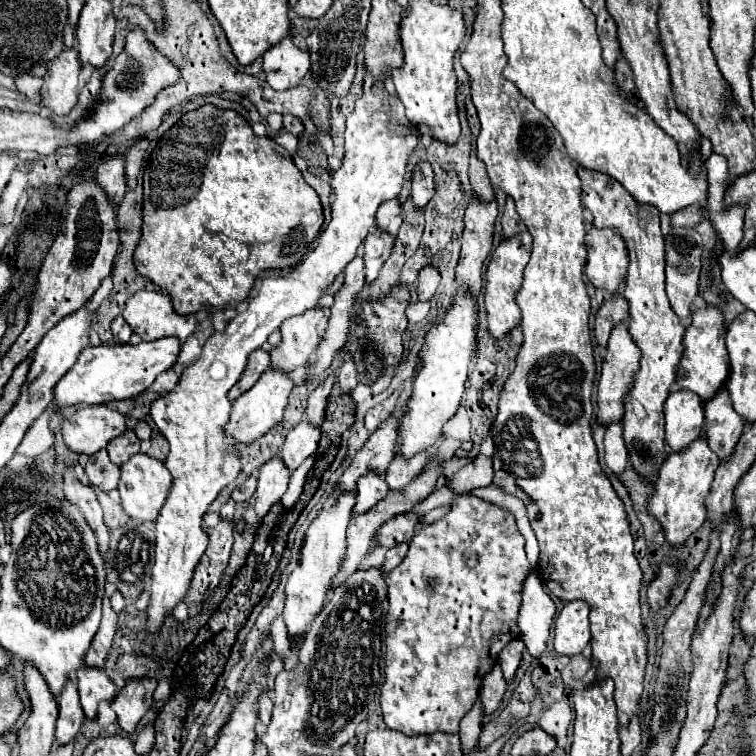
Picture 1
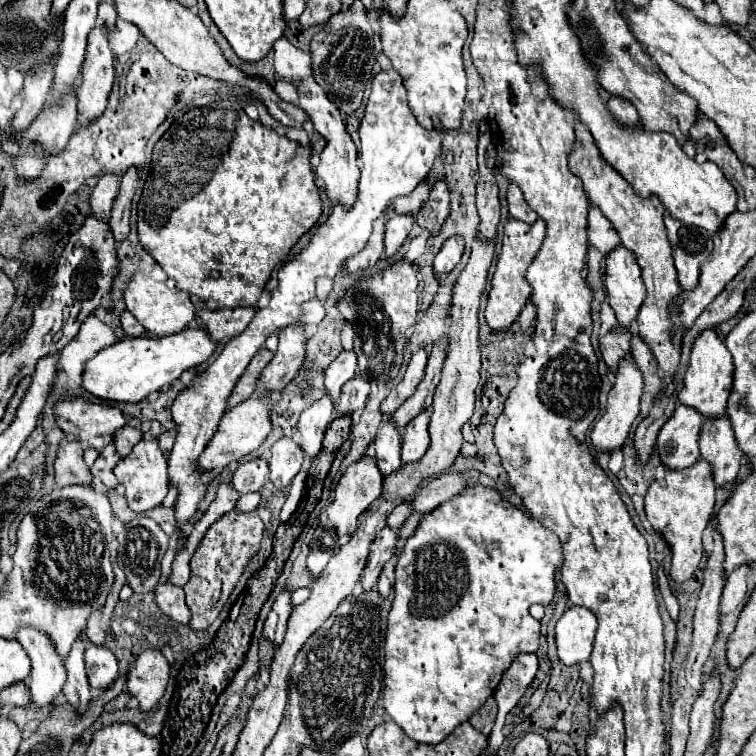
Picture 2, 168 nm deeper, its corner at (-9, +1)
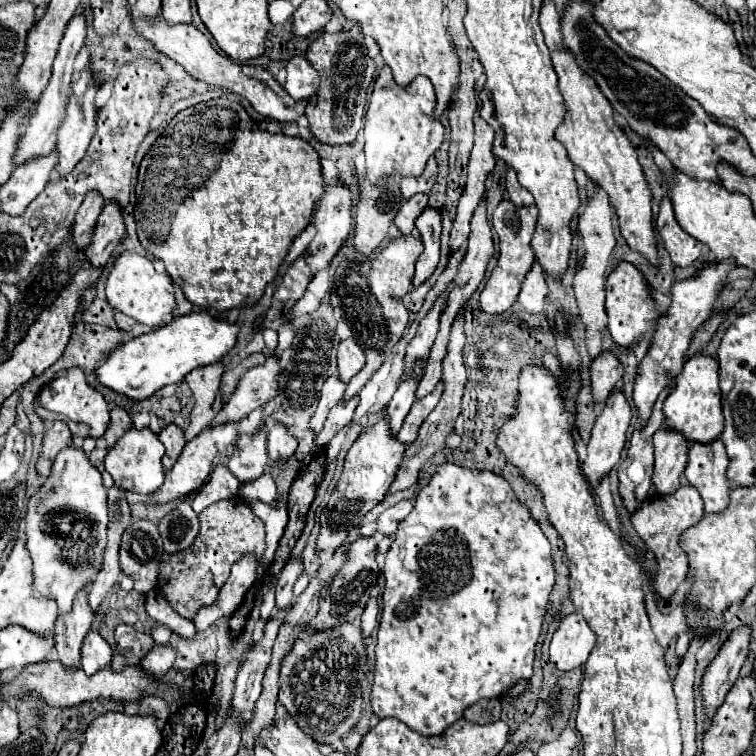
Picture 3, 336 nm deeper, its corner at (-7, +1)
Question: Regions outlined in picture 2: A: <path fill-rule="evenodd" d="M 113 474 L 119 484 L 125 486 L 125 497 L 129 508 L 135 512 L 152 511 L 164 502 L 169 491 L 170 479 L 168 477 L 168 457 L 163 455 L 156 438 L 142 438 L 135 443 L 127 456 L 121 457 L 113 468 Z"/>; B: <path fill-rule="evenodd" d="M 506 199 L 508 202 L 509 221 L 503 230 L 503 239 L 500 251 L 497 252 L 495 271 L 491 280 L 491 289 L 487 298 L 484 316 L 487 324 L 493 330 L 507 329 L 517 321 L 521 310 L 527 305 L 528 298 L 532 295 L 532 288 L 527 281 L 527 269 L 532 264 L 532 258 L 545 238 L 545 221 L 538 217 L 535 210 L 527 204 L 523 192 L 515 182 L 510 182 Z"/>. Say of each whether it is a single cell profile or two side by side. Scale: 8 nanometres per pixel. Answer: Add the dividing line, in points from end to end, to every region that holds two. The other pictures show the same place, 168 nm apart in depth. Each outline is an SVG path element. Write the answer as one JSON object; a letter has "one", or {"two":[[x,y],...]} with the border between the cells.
{"A":"one","B":{"two":[[537,216],[531,223],[525,223],[514,217],[511,218]]}}

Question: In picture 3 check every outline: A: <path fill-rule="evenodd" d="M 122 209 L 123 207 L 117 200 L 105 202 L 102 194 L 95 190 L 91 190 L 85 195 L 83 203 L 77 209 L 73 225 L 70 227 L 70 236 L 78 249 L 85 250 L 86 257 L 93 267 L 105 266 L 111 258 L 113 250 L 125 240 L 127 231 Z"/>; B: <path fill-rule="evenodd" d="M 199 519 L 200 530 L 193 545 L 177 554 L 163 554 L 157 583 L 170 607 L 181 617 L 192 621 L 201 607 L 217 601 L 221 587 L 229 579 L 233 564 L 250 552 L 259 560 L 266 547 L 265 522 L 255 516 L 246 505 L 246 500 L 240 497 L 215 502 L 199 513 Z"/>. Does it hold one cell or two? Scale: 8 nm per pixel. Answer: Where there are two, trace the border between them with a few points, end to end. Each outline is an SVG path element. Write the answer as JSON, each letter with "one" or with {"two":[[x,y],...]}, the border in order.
{"A":{"two":[[105,202],[98,215],[90,242],[85,249]]},"B":"one"}

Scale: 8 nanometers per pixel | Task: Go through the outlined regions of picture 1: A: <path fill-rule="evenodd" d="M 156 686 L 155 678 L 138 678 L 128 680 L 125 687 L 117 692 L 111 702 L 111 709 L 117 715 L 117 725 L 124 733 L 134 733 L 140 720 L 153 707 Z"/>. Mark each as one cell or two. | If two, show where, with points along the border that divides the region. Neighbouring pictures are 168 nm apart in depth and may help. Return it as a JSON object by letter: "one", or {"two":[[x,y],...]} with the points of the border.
{"A":"one"}

